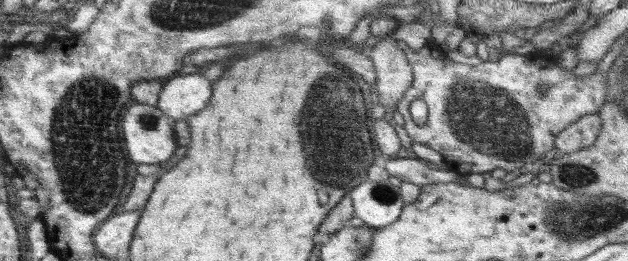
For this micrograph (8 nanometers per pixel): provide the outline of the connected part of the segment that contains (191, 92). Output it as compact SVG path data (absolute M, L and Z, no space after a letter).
M201 73L175 76L164 80L157 107L167 116L176 120L185 120L207 107L211 97L213 83Z

